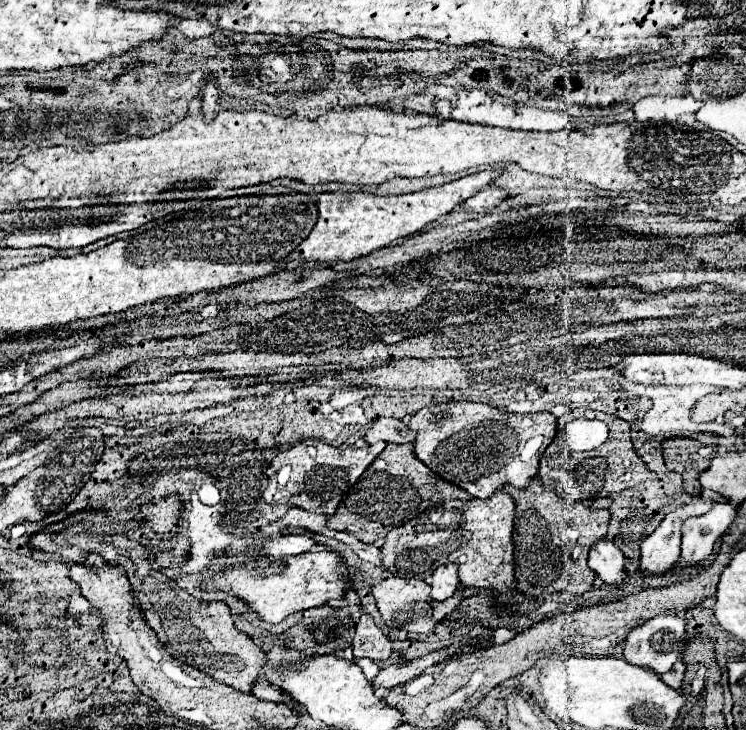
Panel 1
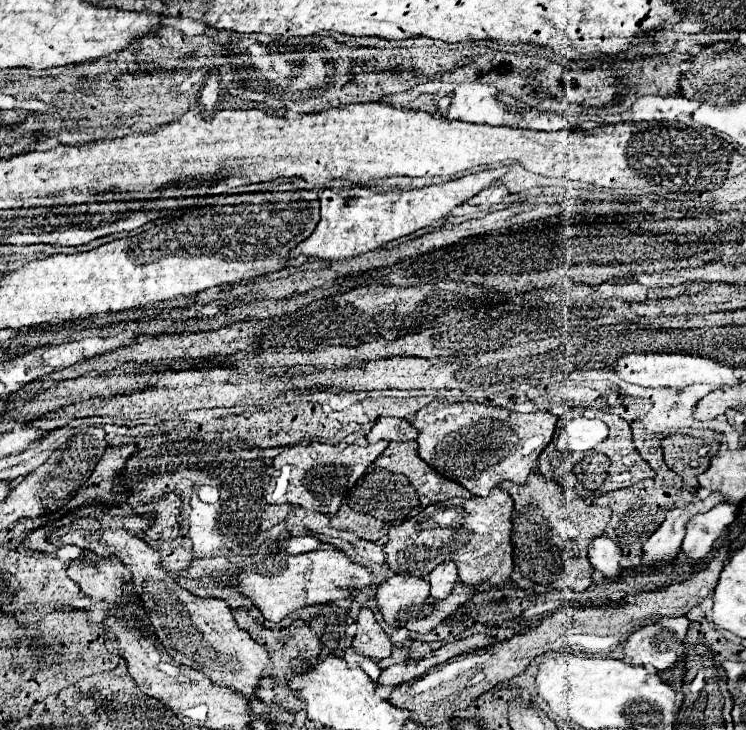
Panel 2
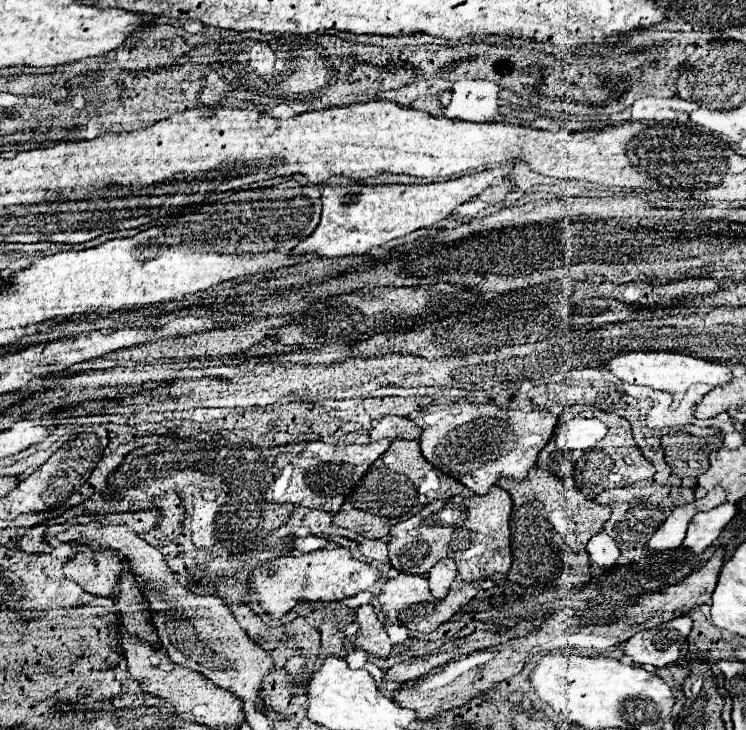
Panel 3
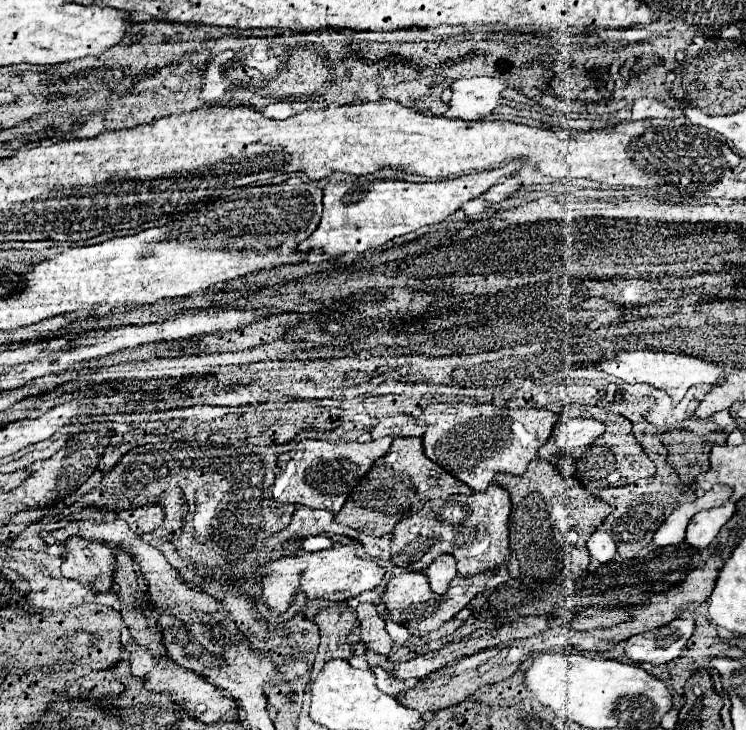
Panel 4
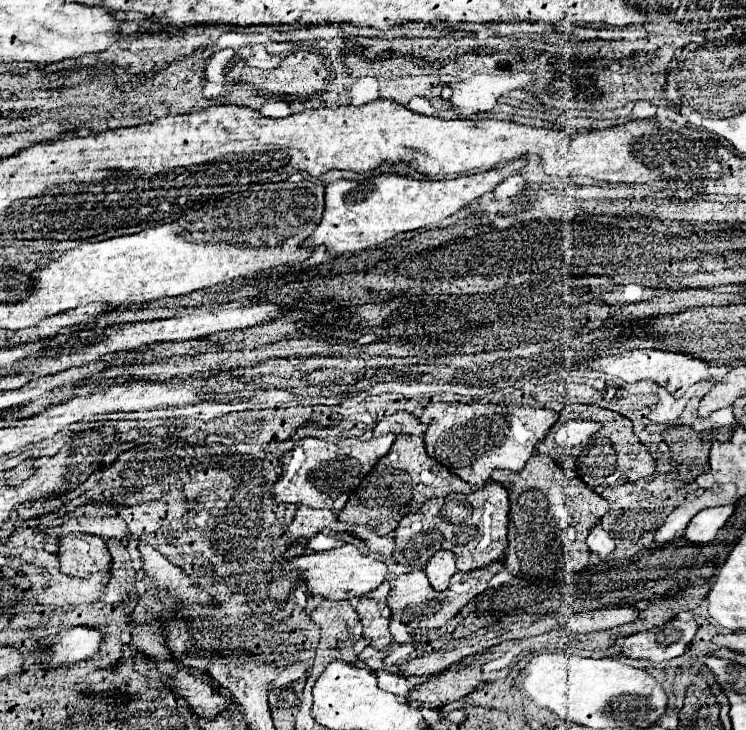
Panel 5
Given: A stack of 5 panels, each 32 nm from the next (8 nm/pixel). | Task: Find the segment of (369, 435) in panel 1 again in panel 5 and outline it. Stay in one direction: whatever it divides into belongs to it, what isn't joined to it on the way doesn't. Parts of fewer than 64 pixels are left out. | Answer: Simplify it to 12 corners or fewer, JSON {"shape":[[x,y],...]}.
{"shape":[[410,412],[384,416],[374,426],[374,436],[426,432]]}

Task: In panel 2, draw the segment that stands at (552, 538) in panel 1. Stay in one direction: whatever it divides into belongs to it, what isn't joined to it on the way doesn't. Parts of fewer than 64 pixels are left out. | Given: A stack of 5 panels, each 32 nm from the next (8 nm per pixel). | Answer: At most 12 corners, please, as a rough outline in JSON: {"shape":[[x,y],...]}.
{"shape":[[534,470],[514,500],[514,570],[532,592],[586,590],[610,508]]}

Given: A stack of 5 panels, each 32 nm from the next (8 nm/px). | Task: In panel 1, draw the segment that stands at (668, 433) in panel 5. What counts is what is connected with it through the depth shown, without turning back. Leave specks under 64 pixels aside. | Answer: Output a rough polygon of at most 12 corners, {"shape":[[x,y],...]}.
{"shape":[[682,436],[664,440],[668,470],[700,492],[698,476],[710,464],[702,444]]}

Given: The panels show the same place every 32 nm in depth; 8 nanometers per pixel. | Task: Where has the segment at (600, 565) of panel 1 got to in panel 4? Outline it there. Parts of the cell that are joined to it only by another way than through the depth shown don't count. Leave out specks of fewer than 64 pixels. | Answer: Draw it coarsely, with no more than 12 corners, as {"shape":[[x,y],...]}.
{"shape":[[600,528],[588,538],[592,558],[602,564],[616,558],[614,540]]}

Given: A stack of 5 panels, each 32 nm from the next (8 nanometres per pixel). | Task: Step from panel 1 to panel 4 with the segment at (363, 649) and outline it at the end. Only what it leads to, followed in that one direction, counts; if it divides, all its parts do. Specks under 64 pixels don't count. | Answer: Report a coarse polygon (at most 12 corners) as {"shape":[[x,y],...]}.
{"shape":[[362,602],[356,616],[366,648],[388,654],[392,640],[386,616],[372,602]]}

